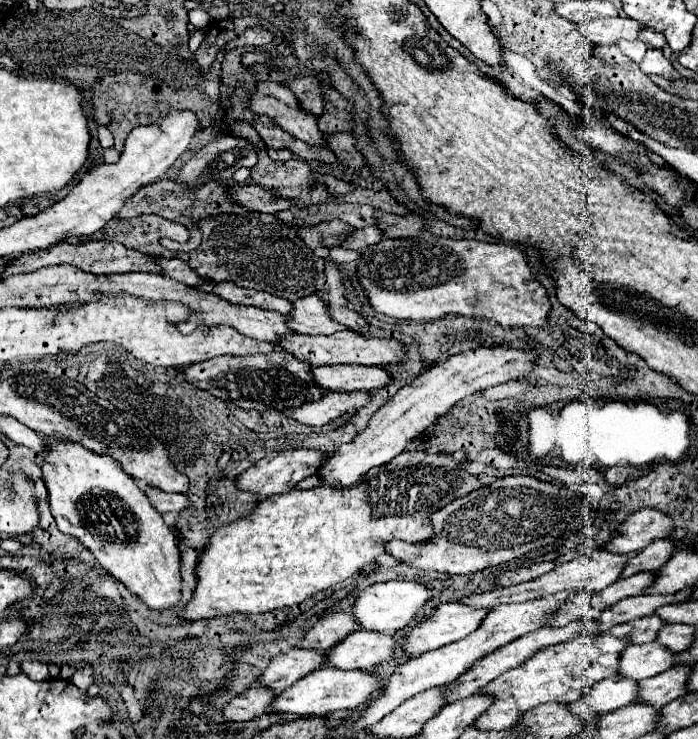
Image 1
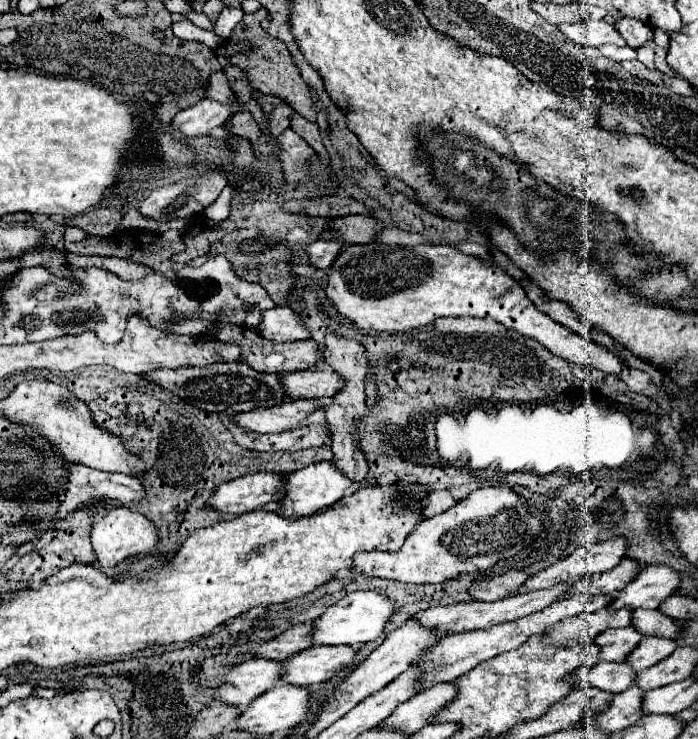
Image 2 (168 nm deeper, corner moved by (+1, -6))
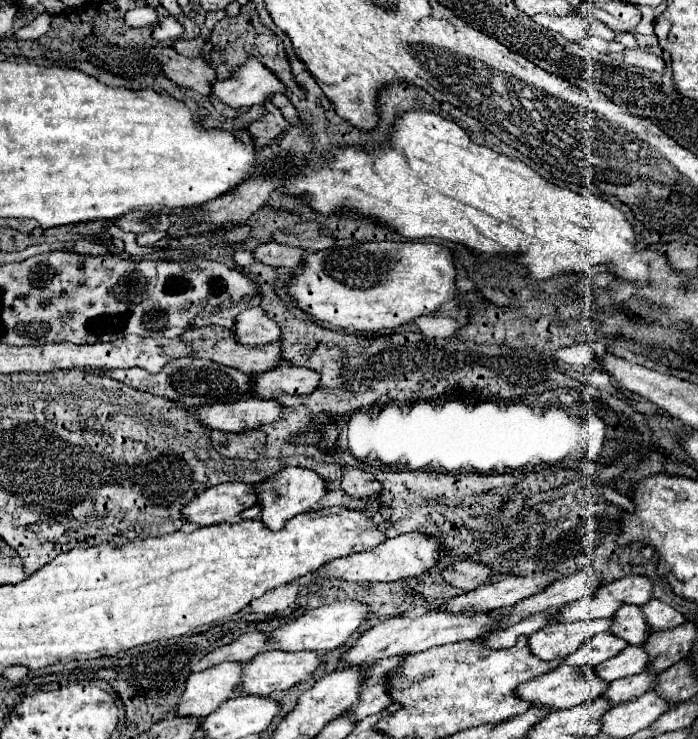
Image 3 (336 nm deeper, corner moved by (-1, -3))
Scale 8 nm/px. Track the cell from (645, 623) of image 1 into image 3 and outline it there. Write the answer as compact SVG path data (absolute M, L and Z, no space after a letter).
M600 632L586 640L576 652L566 656L566 662L570 666L596 666L602 664L604 660L610 660L618 652L622 652L628 646L628 642L616 634Z

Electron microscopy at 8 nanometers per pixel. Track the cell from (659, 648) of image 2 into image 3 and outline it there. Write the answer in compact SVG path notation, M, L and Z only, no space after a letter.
M628 646L624 648L624 652L620 652L620 656L614 656L612 660L606 660L604 664L598 666L584 666L584 672L596 672L596 676L604 678L606 682L614 682L618 678L626 678L632 674L640 674L642 670L646 670L650 664L648 660L648 652L644 650L644 646Z

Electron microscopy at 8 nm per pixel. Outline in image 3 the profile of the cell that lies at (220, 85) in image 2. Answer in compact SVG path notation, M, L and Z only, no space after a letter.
M152 48L156 56L160 56L160 64L164 74L182 88L194 90L202 96L208 96L212 82L216 80L216 72L198 58L186 58L178 54L174 48Z

